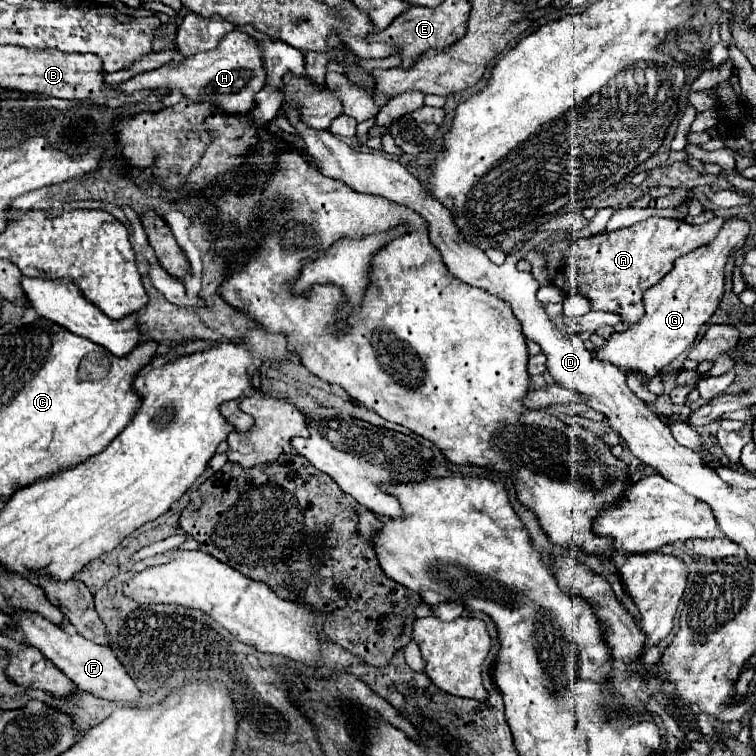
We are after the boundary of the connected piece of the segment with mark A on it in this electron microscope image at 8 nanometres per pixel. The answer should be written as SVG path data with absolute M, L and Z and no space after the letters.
M652 216L630 228L600 232L580 240L554 242L548 248L548 272L552 284L558 286L566 296L582 294L590 300L592 310L616 312L622 316L622 322L632 324L642 318L644 292L658 284L658 280L672 270L678 256L714 240L722 224L722 218L692 226L684 220Z

